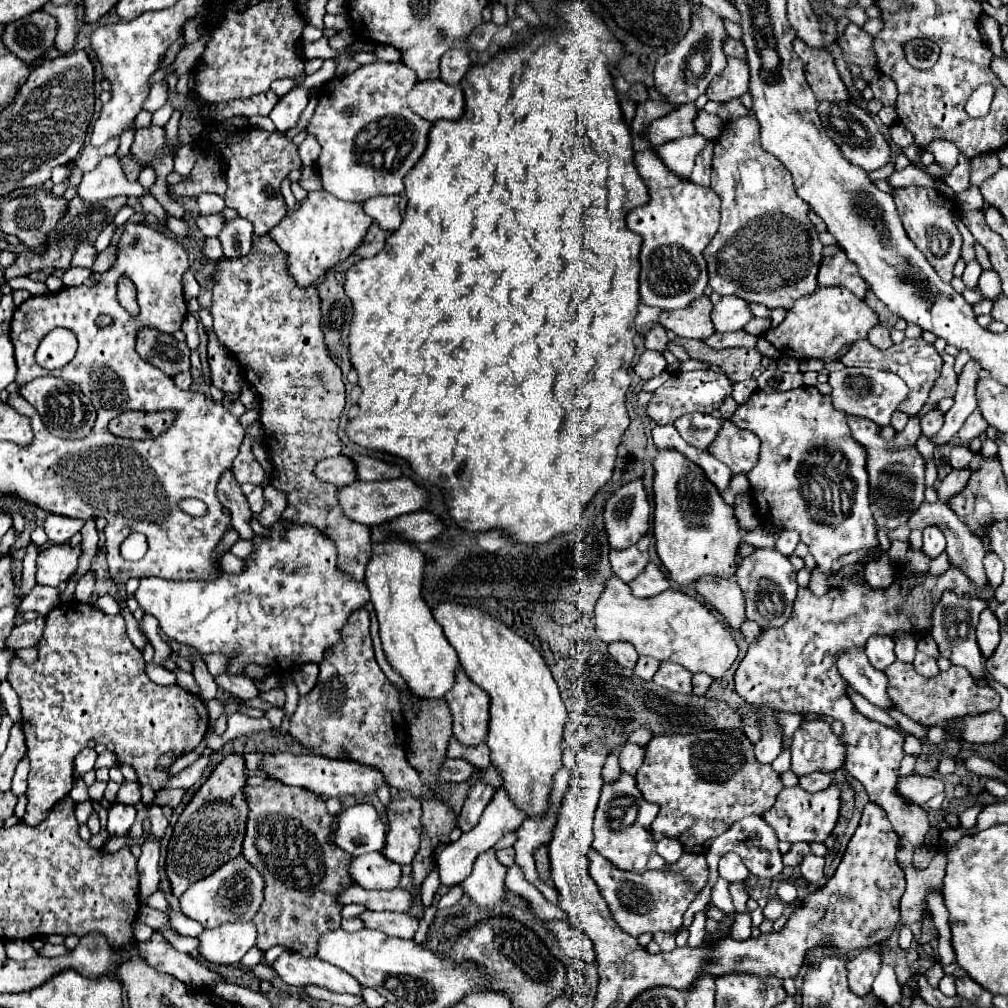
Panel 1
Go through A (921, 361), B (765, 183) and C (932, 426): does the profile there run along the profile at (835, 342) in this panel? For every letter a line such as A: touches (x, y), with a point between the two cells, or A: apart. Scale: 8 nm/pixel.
A: touches (858, 339)
B: touches (802, 297)
C: apart

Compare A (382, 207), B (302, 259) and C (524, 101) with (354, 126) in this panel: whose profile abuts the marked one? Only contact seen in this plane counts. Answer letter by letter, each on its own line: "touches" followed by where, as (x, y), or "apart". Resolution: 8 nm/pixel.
A: touches (381, 195)
B: touches (341, 199)
C: touches (418, 159)

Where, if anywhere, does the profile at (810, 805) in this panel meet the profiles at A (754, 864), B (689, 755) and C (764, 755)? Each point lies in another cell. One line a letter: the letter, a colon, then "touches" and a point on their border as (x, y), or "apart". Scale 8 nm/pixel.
A: touches (770, 827)
B: touches (774, 801)
C: apart

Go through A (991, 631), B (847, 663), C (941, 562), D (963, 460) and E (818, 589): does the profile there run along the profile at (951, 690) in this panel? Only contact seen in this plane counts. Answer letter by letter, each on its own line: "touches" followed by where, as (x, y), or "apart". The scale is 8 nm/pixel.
A: apart
B: touches (886, 689)
C: apart
D: apart
E: apart

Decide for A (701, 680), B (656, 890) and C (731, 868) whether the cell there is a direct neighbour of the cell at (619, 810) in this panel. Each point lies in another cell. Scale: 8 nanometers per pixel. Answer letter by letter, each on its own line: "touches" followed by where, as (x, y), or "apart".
A: apart
B: touches (624, 869)
C: apart

